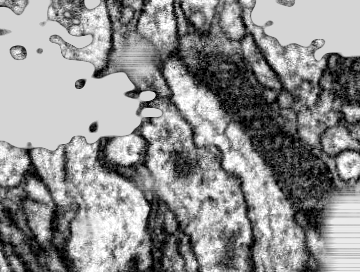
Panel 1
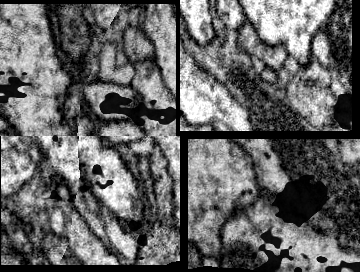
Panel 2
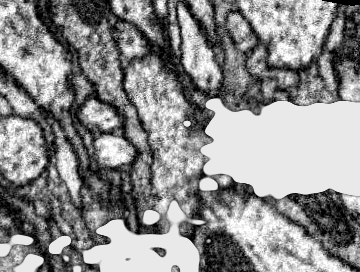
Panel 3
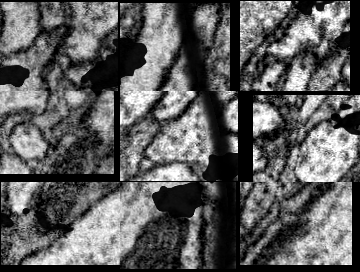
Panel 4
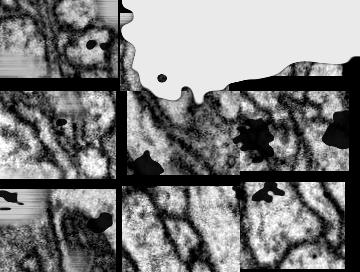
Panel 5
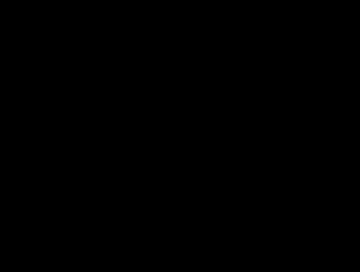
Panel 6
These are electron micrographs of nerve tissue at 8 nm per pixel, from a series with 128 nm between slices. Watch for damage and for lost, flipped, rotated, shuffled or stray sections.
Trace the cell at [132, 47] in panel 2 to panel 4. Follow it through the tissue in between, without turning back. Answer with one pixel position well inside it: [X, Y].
[203, 21]

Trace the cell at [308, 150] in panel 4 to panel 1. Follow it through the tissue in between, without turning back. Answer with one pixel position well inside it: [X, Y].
[1, 146]

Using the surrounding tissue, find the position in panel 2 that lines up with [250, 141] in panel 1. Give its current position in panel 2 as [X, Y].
[245, 120]

